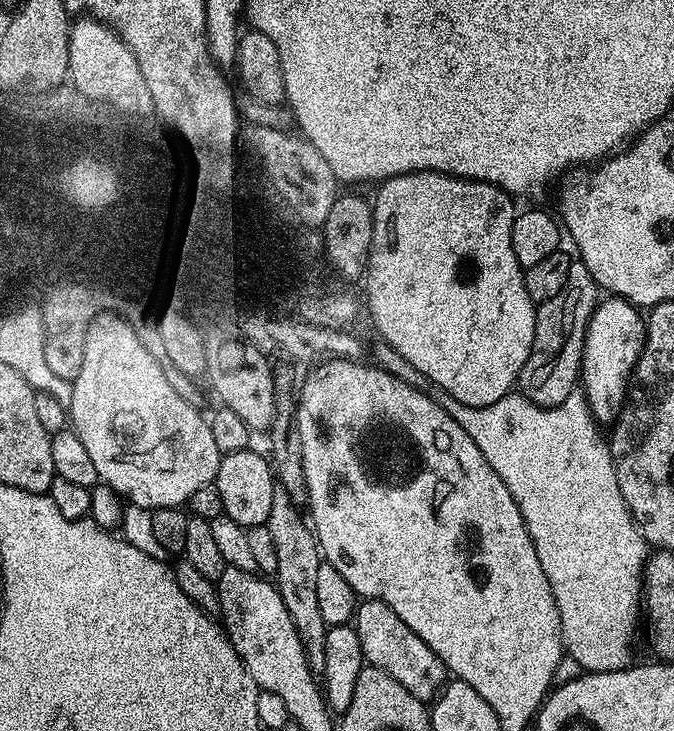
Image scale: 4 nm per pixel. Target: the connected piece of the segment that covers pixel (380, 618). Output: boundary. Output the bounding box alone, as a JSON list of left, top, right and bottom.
[354,599,449,701]

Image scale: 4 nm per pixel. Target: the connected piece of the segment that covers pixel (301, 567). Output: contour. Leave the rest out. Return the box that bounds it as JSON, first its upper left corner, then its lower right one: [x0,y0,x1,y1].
[266,486,329,674]

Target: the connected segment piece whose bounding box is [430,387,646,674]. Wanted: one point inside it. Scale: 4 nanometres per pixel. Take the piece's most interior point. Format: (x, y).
(560, 472)

